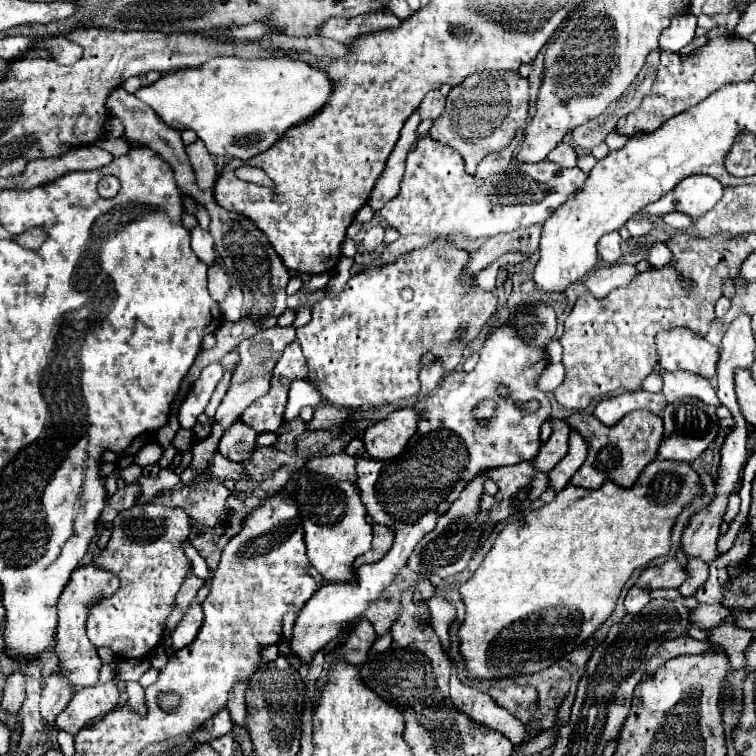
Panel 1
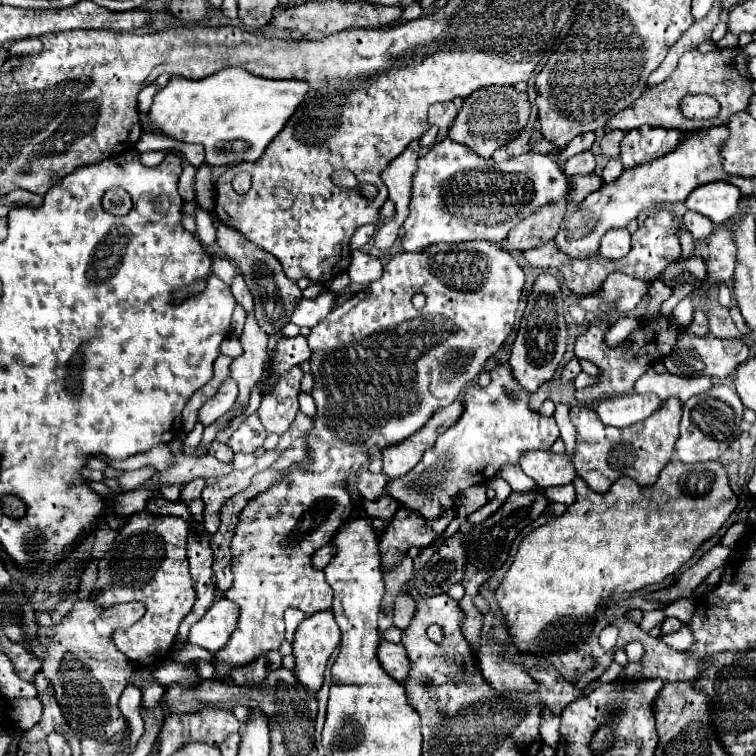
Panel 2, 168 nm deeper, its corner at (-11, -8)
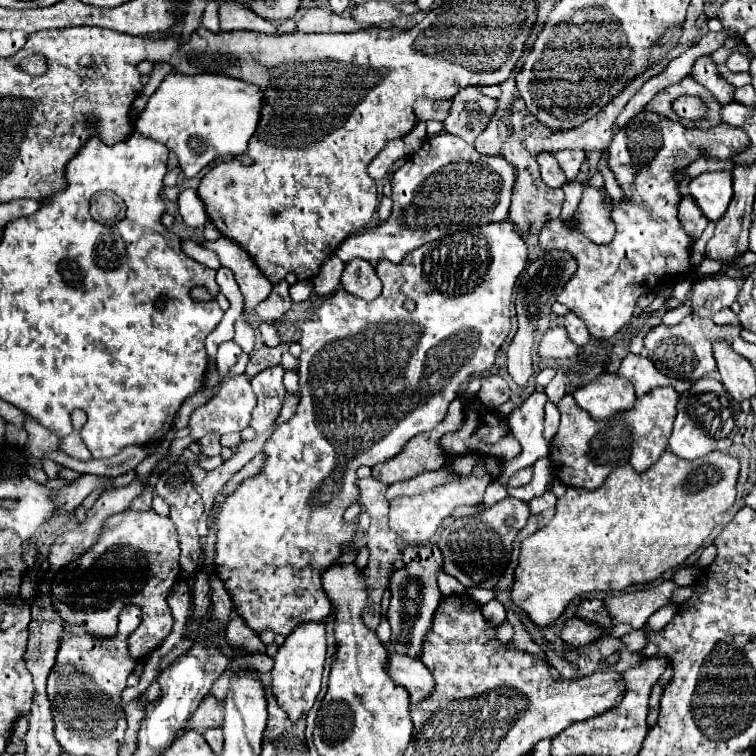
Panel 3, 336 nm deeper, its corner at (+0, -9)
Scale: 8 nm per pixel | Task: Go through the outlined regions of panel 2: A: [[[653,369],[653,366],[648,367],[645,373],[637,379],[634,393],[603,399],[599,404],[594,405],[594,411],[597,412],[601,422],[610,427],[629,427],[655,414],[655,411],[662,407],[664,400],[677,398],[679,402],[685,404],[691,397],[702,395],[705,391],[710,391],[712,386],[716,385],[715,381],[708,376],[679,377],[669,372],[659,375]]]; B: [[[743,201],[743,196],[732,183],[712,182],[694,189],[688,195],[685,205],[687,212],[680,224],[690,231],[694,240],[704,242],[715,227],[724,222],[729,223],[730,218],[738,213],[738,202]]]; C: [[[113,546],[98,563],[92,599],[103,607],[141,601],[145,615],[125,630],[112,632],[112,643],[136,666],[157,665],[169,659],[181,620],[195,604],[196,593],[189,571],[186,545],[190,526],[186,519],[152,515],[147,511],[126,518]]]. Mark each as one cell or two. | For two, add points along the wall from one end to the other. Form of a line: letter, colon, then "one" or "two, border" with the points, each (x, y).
A: two, border (634, 392), (653, 392), (663, 400)
B: two, border (688, 210), (694, 210), (697, 213), (703, 214), (715, 226)
C: one

